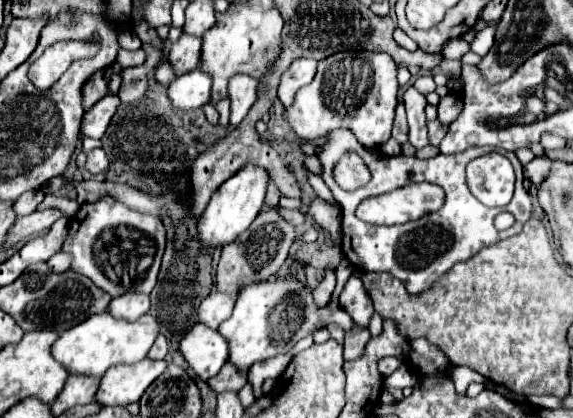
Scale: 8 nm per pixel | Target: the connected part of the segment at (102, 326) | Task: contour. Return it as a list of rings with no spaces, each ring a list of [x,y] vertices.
[[[108,312],[90,316],[88,320],[80,322],[78,326],[66,330],[52,348],[52,356],[60,362],[68,374],[82,374],[82,376],[102,376],[110,366],[116,364],[134,364],[146,358],[150,346],[158,336],[158,322],[146,314],[138,322],[124,322],[114,320]]]

